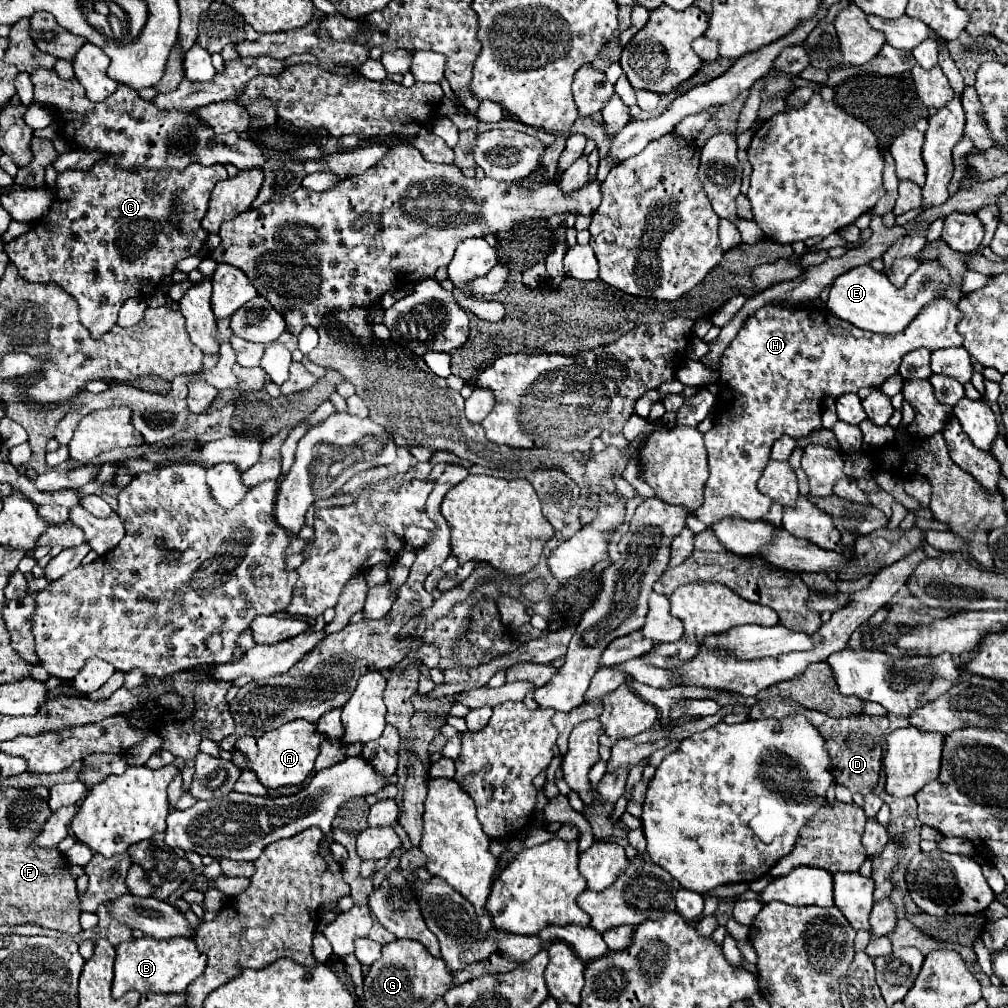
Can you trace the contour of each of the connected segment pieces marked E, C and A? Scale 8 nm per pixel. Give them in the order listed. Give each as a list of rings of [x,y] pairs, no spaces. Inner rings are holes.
[[[921,261],[915,275],[911,275],[909,279],[909,285],[903,289],[897,289],[891,281],[885,281],[885,275],[875,271],[871,265],[859,265],[833,281],[829,291],[829,311],[865,331],[899,333],[913,321],[921,307],[925,307],[931,299],[939,297],[947,285],[949,271],[941,267],[939,261]]]
[[[101,159],[97,161],[91,169],[87,171],[65,171],[57,177],[57,197],[49,209],[49,213],[37,221],[37,225],[33,223],[33,229],[27,233],[27,235],[21,235],[9,243],[5,243],[5,251],[11,259],[11,263],[17,267],[19,275],[27,281],[39,281],[39,283],[57,283],[59,287],[63,287],[77,303],[79,303],[79,319],[81,323],[89,329],[91,337],[93,339],[99,339],[103,337],[107,331],[111,331],[113,325],[117,325],[117,313],[121,309],[121,305],[129,299],[129,297],[141,297],[143,293],[151,293],[157,289],[157,285],[161,283],[163,277],[169,277],[173,275],[175,271],[175,265],[201,251],[205,247],[205,241],[207,241],[207,235],[201,227],[201,219],[205,217],[205,211],[207,211],[207,205],[209,205],[209,199],[211,199],[211,191],[215,187],[215,183],[227,179],[227,171],[225,171],[225,165],[221,163],[215,163],[211,167],[203,167],[199,163],[193,163],[189,167],[185,167],[183,171],[175,171],[175,169],[159,169],[159,171],[115,171],[115,167],[111,167],[111,163],[107,163],[107,159]],[[171,217],[175,217],[177,221],[171,223]]]
[[[295,719],[261,737],[239,739],[237,749],[241,749],[247,755],[247,759],[251,761],[251,771],[257,773],[259,781],[265,787],[279,789],[285,785],[299,785],[309,777],[323,739],[325,739],[325,735],[317,731],[315,723],[309,723],[305,719]]]

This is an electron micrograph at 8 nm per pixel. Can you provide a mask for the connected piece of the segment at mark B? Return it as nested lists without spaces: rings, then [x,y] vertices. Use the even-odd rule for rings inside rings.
[[[151,937],[133,939],[127,943],[121,943],[117,947],[117,959],[115,959],[115,979],[113,979],[113,997],[121,997],[127,991],[139,991],[139,993],[183,993],[191,981],[195,981],[207,965],[207,957],[197,951],[197,945],[193,939],[165,939],[157,941]]]

